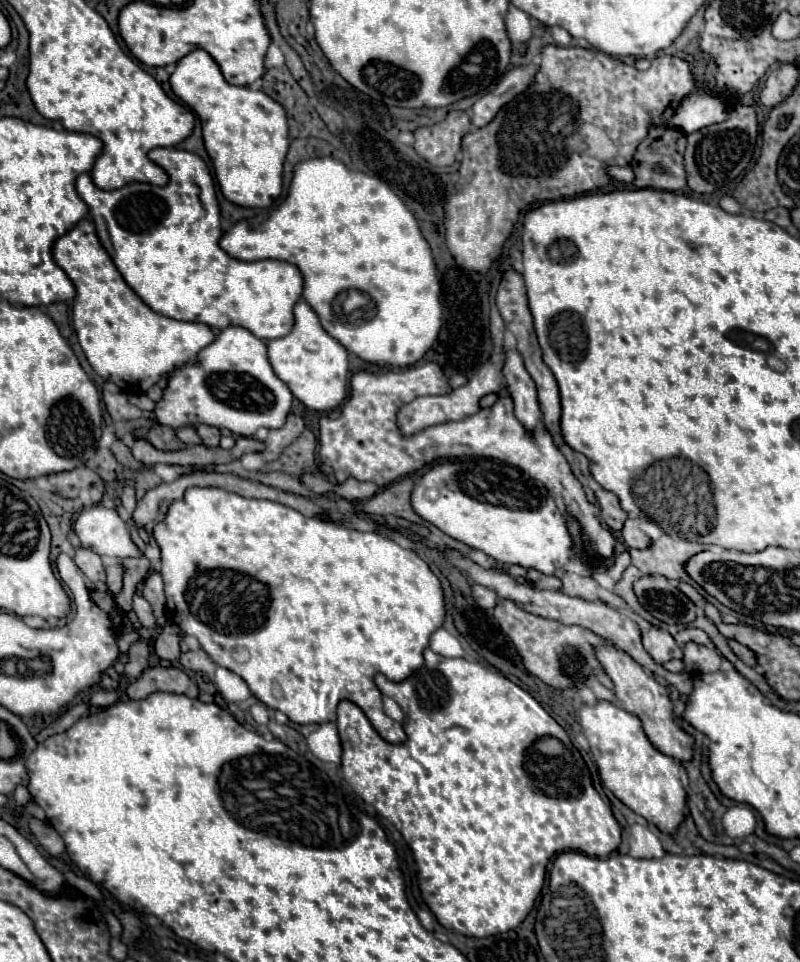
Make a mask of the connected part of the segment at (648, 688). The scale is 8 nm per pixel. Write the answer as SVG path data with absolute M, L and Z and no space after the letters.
M610 643L598 645L596 657L602 663L602 669L606 671L606 675L614 683L620 707L624 707L628 713L634 713L642 721L644 733L648 735L650 743L658 751L662 751L664 755L668 755L680 763L690 761L694 755L694 737L688 735L686 731L682 731L682 727L674 721L674 703L668 697L668 689L662 687L654 677L646 675L644 669L630 655L622 653L620 649L616 649Z

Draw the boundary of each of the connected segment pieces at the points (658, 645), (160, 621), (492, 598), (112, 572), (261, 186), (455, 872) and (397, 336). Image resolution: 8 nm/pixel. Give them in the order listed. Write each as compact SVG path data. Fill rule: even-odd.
M642 625L642 643L654 661L666 663L670 659L682 659L682 649L668 631L652 625Z
M152 573L142 587L142 597L150 601L150 607L156 617L156 625L164 627L166 625L166 603L164 603L164 591L162 591L162 577L160 573Z
M472 583L472 597L482 609L492 609L498 601L498 595L492 589L488 589L484 585L478 585L478 583Z
M114 563L106 567L106 575L108 575L108 589L116 595L122 591L122 579L124 579L124 565L122 563Z
M202 49L176 63L170 87L202 121L204 147L212 159L222 195L240 207L270 207L282 193L282 163L288 151L284 109L262 91L228 85L216 61Z
M430 649L424 651L424 665L422 669L414 671L408 679L396 683L386 679L382 673L376 675L376 687L382 694L392 697L404 711L404 731L408 739L400 745L392 745L384 741L374 729L370 729L370 721L366 715L350 701L340 701L338 705L338 733L342 739L342 775L366 803L374 805L378 815L386 817L404 837L404 841L410 845L416 865L418 865L418 883L420 883L420 893L430 911L436 915L440 925L446 929L452 929L462 935L472 935L472 937L490 937L498 935L504 931L510 931L518 927L528 911L532 909L534 901L541 894L542 885L546 878L546 865L552 855L562 853L562 851L580 851L590 857L606 857L610 855L618 845L620 845L620 825L614 819L610 807L600 799L598 791L592 785L590 773L586 769L586 763L578 749L572 745L568 733L544 711L544 707L524 689L520 689L516 683L506 679L498 671L490 671L478 661L468 661L468 659L446 659L438 653L432 653ZM514 767L520 771L516 773Z
M316 157L316 159L308 159L302 161L294 167L294 177L290 181L290 189L286 199L276 207L270 209L264 215L256 215L252 219L242 219L238 221L230 231L226 231L220 237L220 247L234 259L240 261L260 261L260 259L278 259L278 261L288 261L292 265L296 265L304 277L304 301L314 309L314 313L320 319L320 325L324 327L324 331L336 339L340 345L346 347L348 353L358 355L360 359L368 361L368 363L376 363L376 365L394 365L394 367L408 367L418 363L424 353L432 347L432 343L436 341L438 333L440 333L440 325L442 325L442 307L440 307L440 281L436 277L436 265L432 259L432 251L428 247L428 243L424 241L418 223L414 219L414 215L406 209L406 205L400 201L400 197L384 183L378 181L376 177L370 177L366 173L360 171L350 171L344 163L332 159L332 157Z

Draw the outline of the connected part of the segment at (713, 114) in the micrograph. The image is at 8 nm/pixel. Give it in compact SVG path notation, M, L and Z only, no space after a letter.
M698 91L682 101L668 125L674 125L674 129L682 129L686 133L694 133L724 119L728 119L726 103L706 91Z

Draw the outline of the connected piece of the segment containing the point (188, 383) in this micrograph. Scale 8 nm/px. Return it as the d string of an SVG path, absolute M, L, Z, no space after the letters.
M226 327L222 329L216 339L206 345L194 363L184 363L178 365L170 375L168 375L168 385L164 389L162 399L156 403L154 415L156 421L164 427L170 429L180 429L180 427L198 427L198 425L212 425L218 429L228 429L234 435L240 437L254 437L254 433L260 427L266 429L278 429L286 423L286 415L292 405L292 393L290 389L274 375L268 355L266 355L266 345L264 341L256 339L248 329L244 327Z

